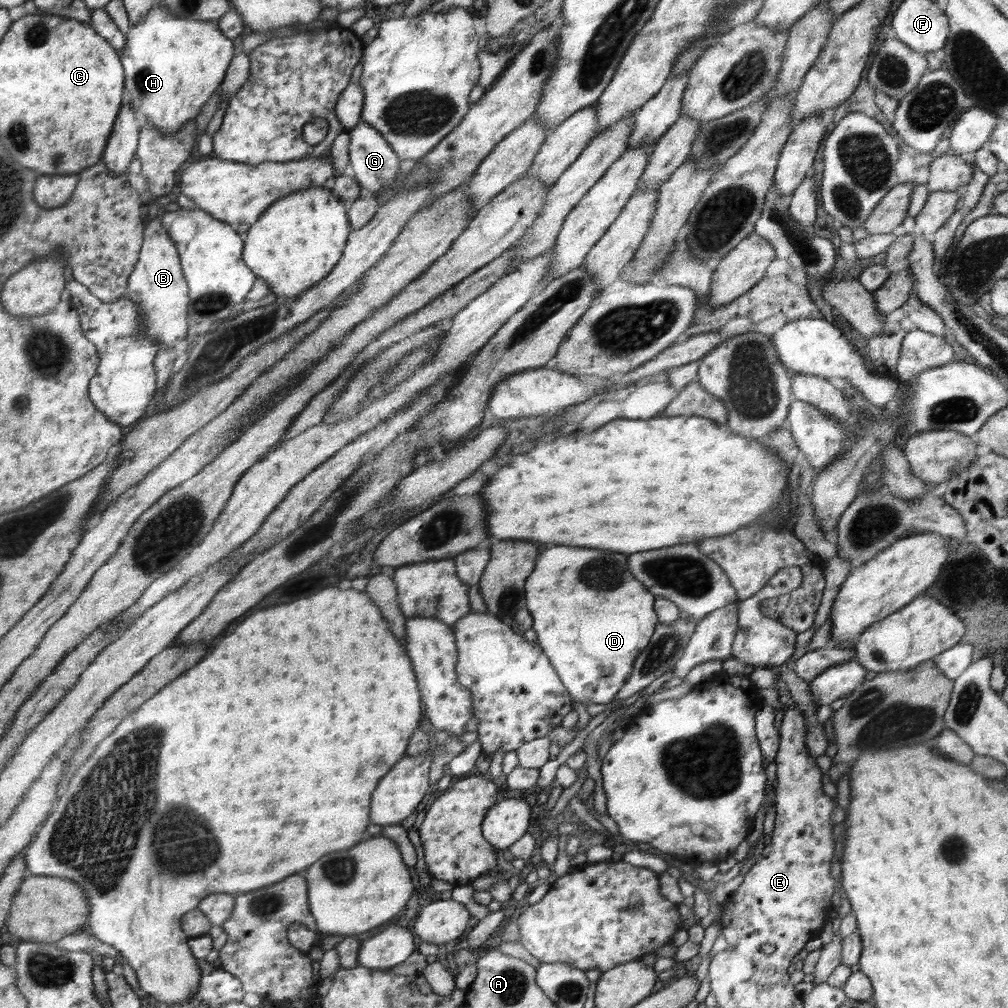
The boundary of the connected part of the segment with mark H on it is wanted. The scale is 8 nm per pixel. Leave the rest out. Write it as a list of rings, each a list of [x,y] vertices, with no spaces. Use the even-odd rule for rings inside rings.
[[[158,4],[146,21],[134,25],[128,33],[127,48],[122,52],[128,70],[126,100],[136,106],[136,112],[148,124],[157,126],[164,135],[180,132],[191,120],[203,113],[203,108],[222,89],[232,64],[232,39],[224,34],[218,21],[180,19],[168,6]]]

